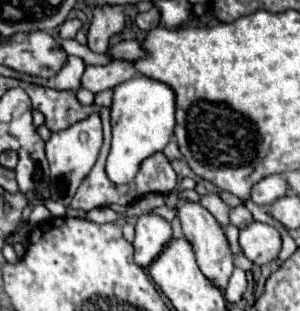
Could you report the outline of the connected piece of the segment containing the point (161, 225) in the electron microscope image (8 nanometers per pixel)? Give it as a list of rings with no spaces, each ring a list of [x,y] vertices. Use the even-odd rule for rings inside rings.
[[[143,214],[135,224],[135,262],[147,268],[171,240],[171,224],[157,214]]]

